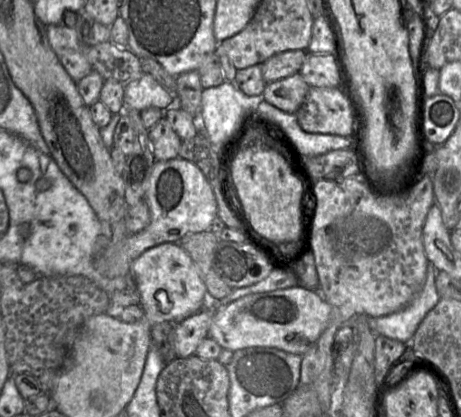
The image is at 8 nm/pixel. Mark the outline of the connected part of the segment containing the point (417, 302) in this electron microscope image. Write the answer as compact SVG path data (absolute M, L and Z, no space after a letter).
M428 262L425 285L419 295L402 310L371 318L372 330L377 335L409 344L419 324L441 299L435 285L438 271Z

